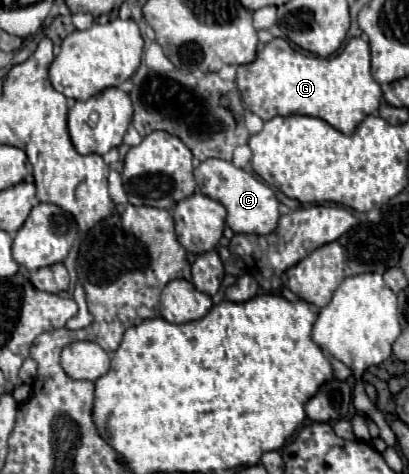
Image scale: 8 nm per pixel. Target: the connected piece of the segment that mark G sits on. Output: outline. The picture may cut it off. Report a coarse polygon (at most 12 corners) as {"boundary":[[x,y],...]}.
{"boundary":[[273,38],[237,68],[261,120],[307,114],[353,134],[379,110],[371,50],[329,58]]}

